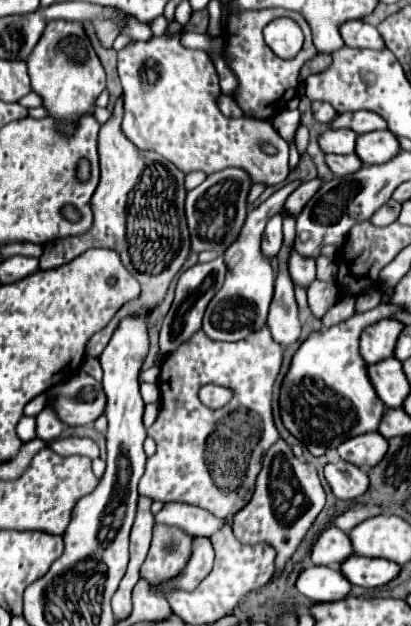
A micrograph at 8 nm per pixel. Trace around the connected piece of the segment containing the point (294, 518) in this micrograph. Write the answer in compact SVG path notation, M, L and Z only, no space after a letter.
M280 439L262 461L262 471L256 481L254 495L250 503L234 517L234 535L244 545L270 543L276 549L276 569L280 571L292 557L296 547L302 543L306 531L310 529L316 515L324 509L326 495L320 485L318 473L312 465L294 457L292 449Z

